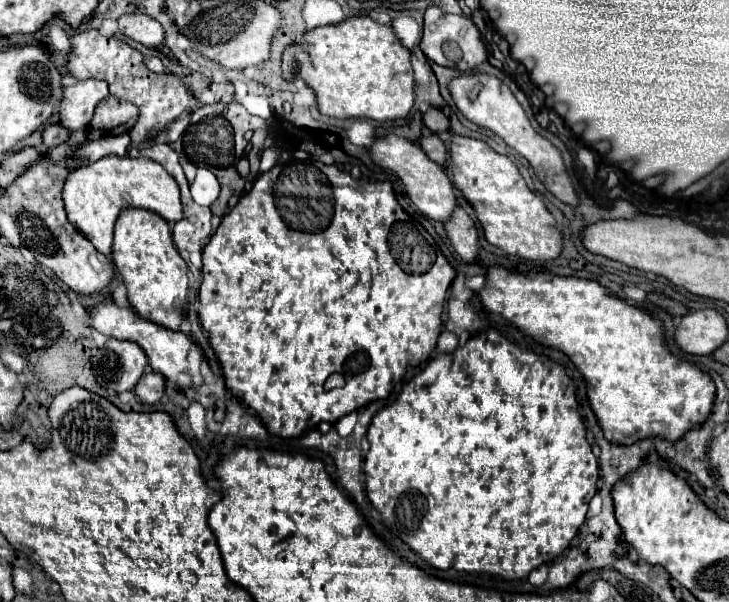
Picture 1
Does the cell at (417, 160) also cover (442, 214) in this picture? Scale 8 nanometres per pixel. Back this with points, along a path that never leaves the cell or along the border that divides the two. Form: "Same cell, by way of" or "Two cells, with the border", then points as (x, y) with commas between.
Same cell, by way of (444, 212)

